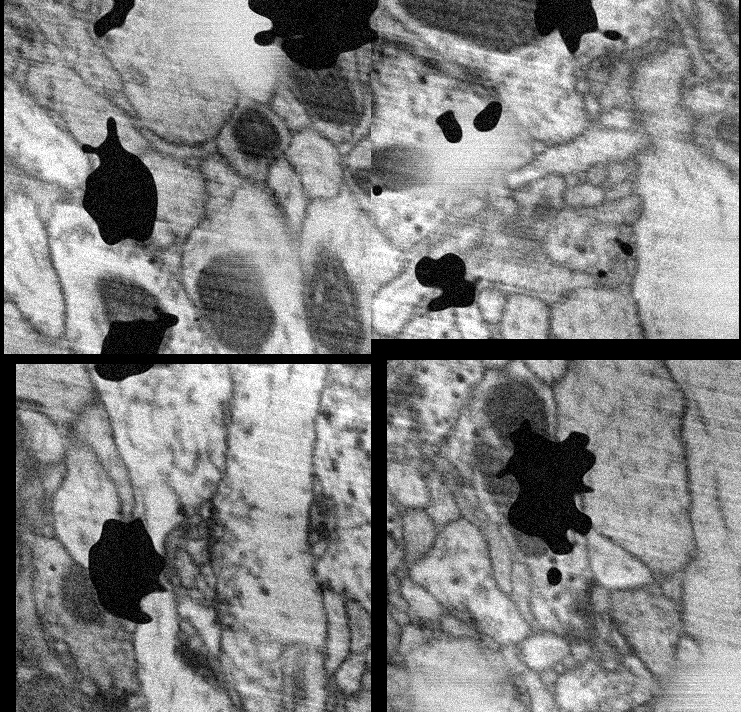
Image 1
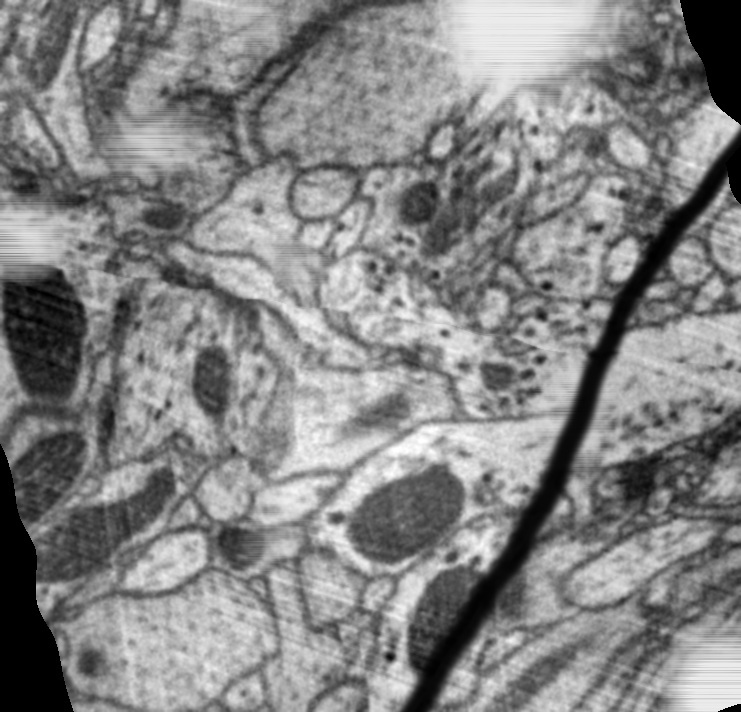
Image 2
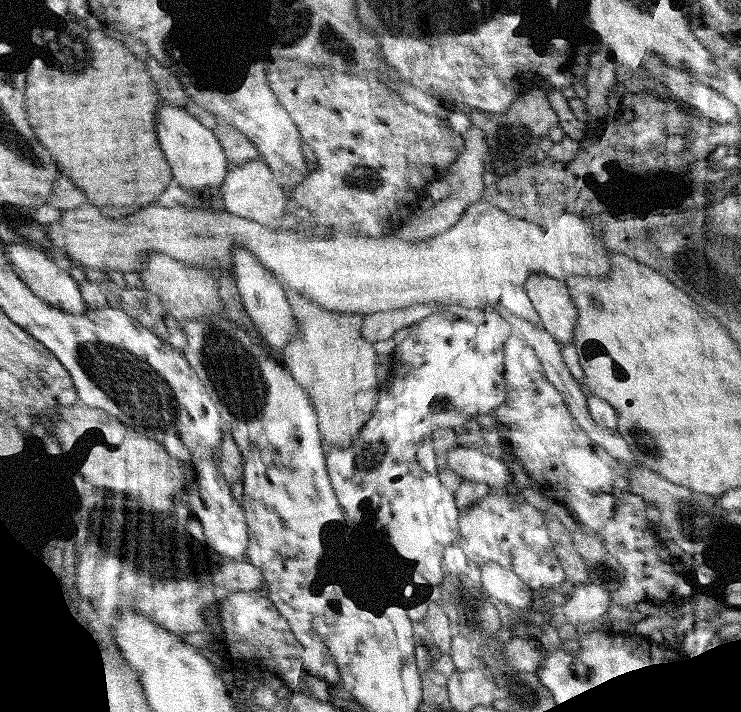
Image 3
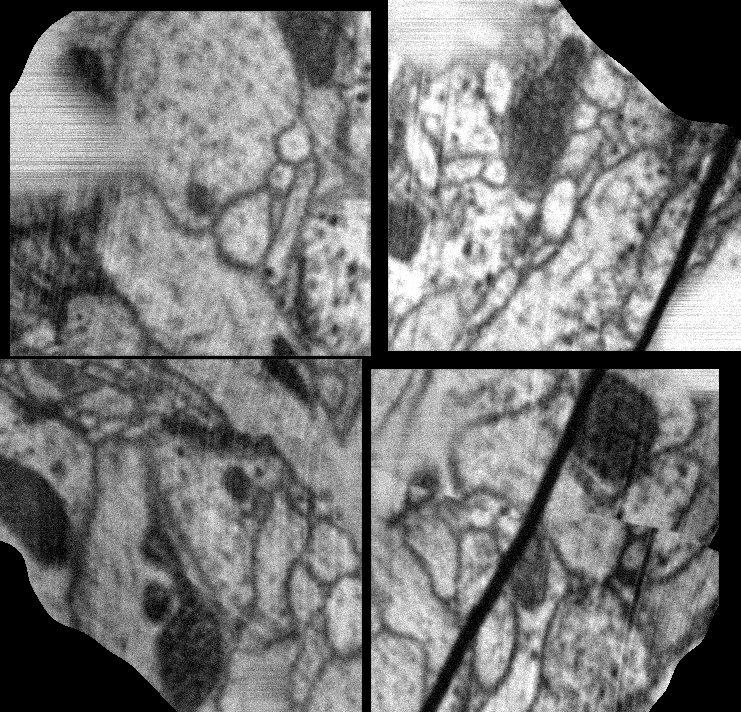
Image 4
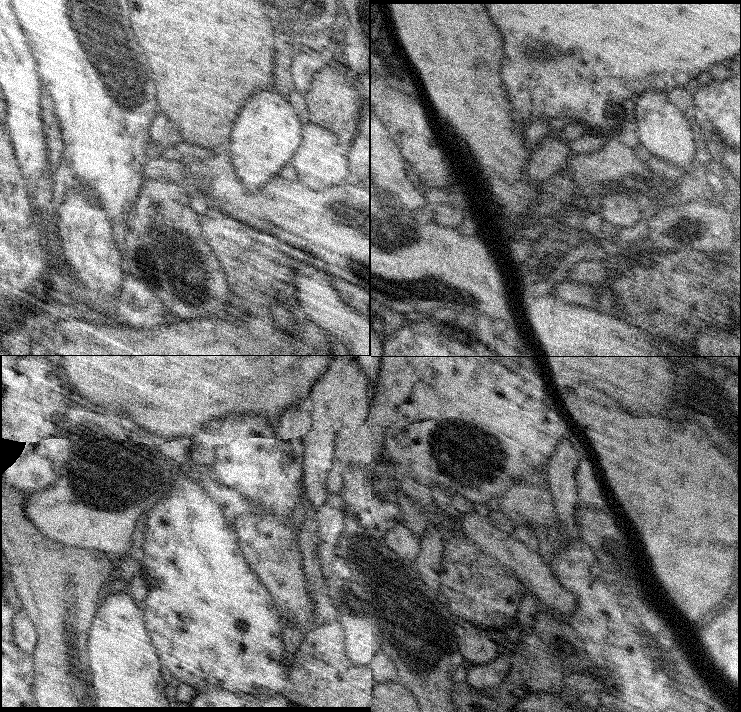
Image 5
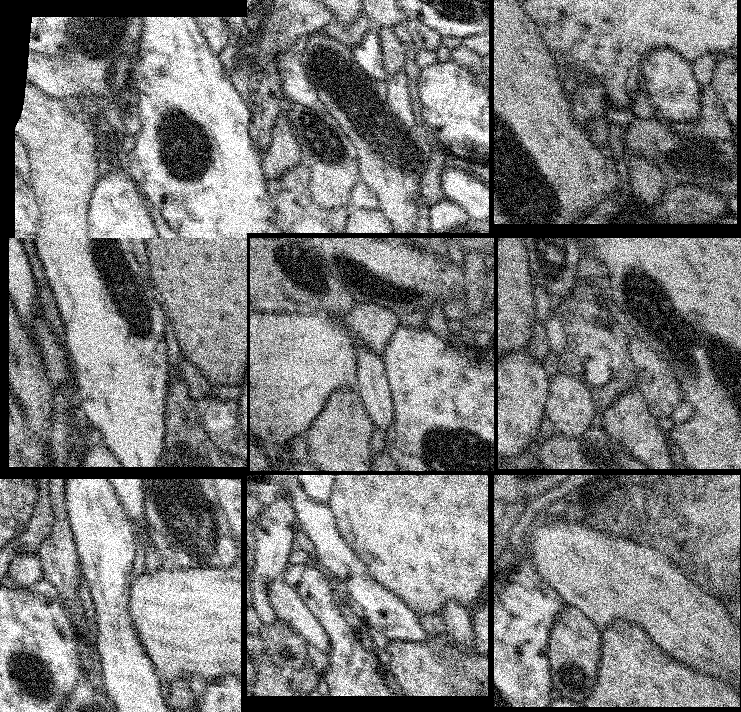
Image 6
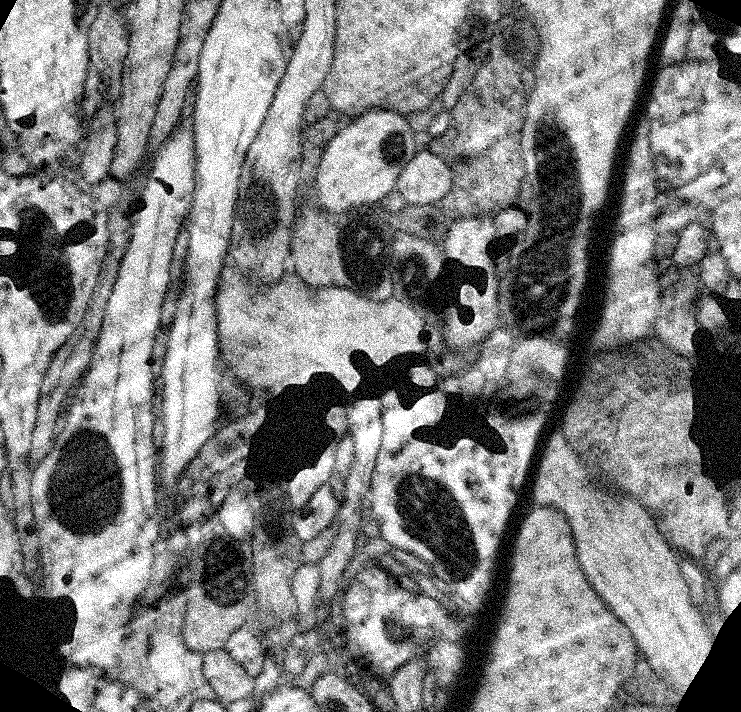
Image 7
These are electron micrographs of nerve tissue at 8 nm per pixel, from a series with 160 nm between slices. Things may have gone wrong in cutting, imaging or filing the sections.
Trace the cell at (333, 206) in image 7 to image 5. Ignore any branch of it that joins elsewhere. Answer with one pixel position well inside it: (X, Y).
(269, 134)

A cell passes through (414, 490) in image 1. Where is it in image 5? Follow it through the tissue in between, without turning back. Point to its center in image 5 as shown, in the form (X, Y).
(528, 564)

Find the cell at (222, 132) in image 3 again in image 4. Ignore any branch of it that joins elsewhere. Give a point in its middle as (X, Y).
(304, 589)

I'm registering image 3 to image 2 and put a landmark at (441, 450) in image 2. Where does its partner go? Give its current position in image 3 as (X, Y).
(286, 410)

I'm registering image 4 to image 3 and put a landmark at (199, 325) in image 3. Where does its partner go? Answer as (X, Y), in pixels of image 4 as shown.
(454, 546)

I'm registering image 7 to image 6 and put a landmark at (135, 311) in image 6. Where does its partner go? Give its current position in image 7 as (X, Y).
(291, 3)

